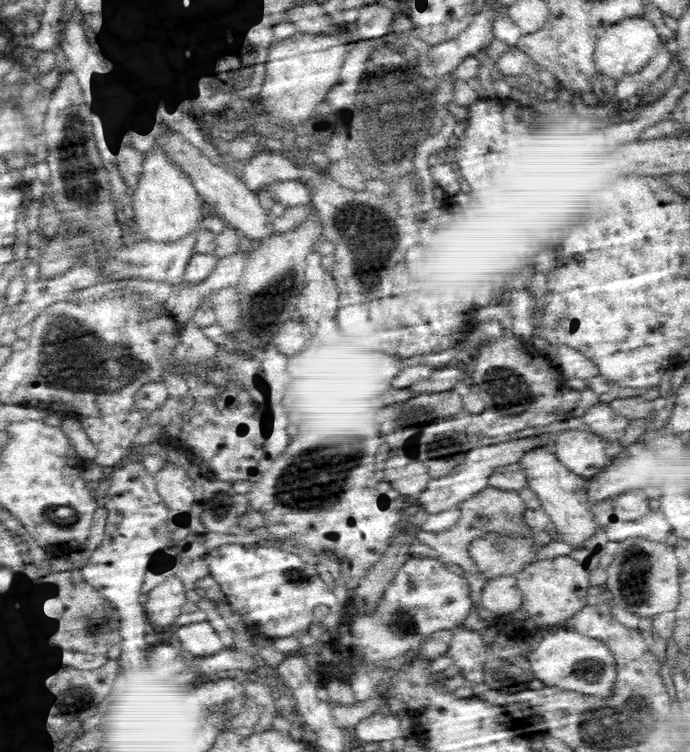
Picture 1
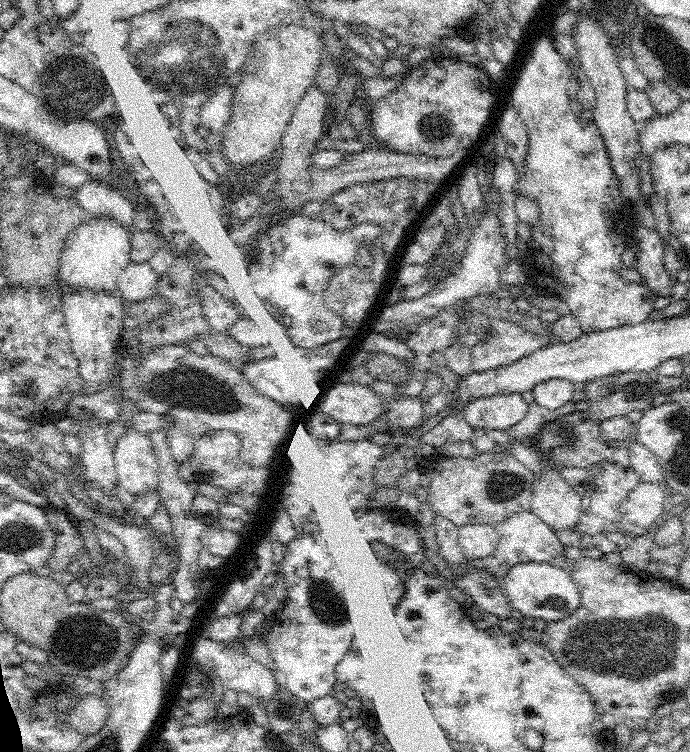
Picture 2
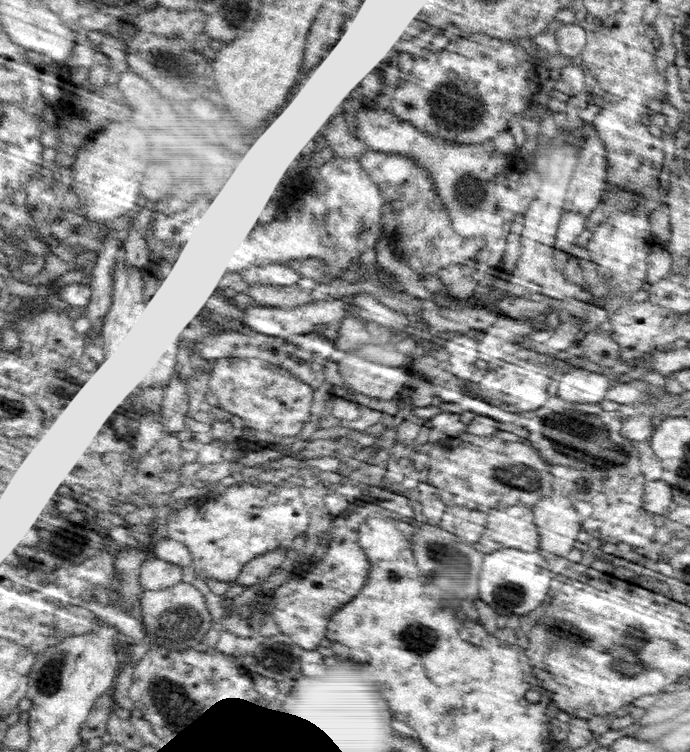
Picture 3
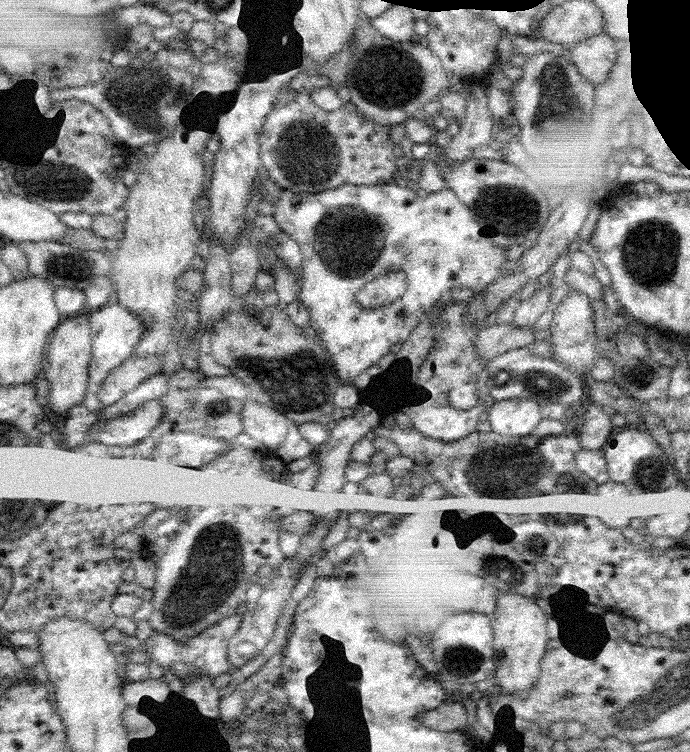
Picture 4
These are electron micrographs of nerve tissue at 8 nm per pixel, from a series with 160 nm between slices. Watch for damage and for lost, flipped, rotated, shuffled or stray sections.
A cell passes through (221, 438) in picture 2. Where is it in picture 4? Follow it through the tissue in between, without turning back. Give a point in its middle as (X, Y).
(181, 455)

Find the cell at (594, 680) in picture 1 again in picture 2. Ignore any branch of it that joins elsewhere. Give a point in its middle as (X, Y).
(542, 591)

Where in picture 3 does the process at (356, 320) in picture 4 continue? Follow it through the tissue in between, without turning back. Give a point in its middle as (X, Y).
(483, 192)

